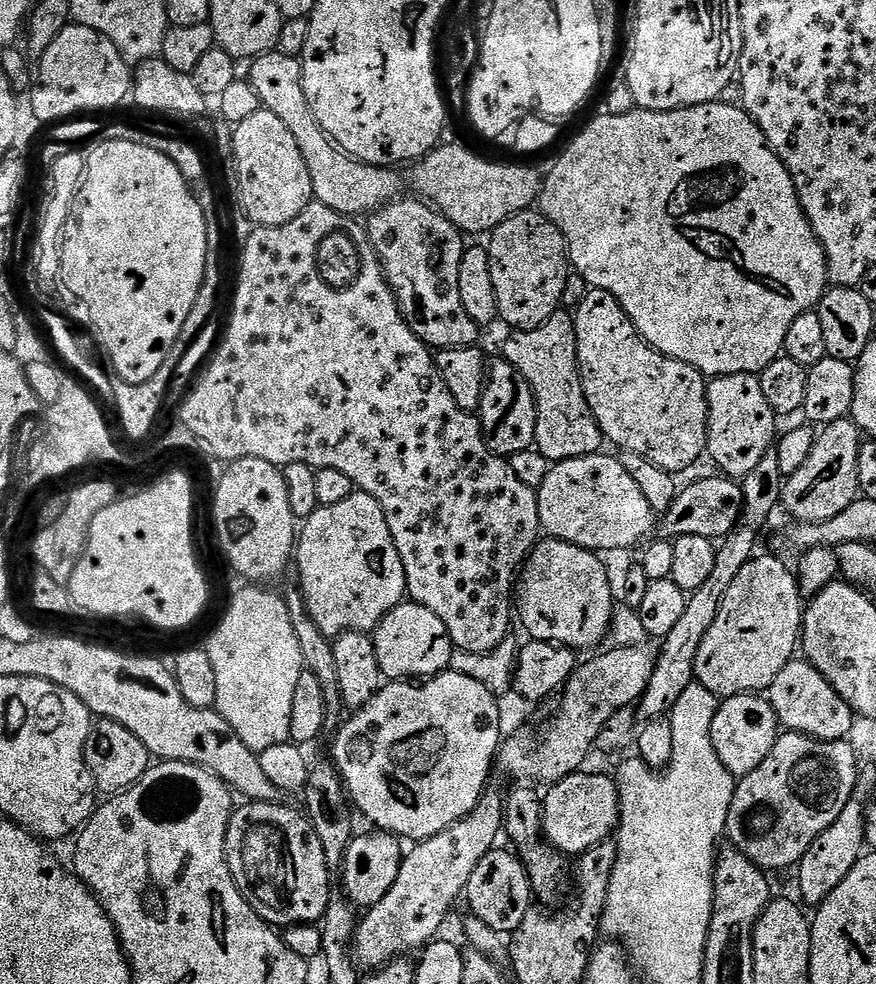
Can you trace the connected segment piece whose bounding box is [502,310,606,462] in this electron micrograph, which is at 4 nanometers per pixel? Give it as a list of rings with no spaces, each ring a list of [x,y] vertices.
[[[558,310],[549,320],[542,322],[542,326],[537,328],[526,328],[523,330],[516,330],[511,333],[512,337],[504,344],[504,352],[502,352],[503,359],[510,361],[514,366],[514,370],[518,370],[522,374],[522,378],[526,378],[526,382],[530,382],[530,390],[536,399],[536,442],[535,449],[542,453],[550,462],[559,462],[561,460],[569,460],[570,458],[582,458],[583,456],[594,456],[601,451],[600,447],[605,447],[606,441],[604,436],[600,433],[598,422],[594,418],[594,414],[590,410],[590,406],[586,402],[586,394],[582,390],[582,382],[580,381],[580,367],[576,361],[576,321],[573,313],[568,310]]]

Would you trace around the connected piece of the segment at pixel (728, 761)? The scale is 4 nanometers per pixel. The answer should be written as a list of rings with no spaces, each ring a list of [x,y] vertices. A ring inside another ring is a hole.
[[[763,695],[729,696],[721,703],[718,714],[714,714],[712,741],[722,766],[739,778],[750,774],[750,770],[758,770],[758,766],[766,762],[766,754],[774,750],[774,742],[780,731],[780,722],[776,719],[772,703]]]

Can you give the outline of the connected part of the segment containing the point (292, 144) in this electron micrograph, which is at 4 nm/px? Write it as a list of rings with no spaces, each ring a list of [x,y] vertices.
[[[260,108],[258,114],[235,124],[232,129],[232,138],[233,158],[236,163],[234,187],[240,195],[238,208],[245,212],[246,218],[255,227],[286,226],[286,222],[298,218],[298,214],[302,214],[302,210],[306,210],[306,206],[313,203],[310,170],[306,170],[302,150],[298,150],[298,142],[294,139],[294,134],[290,134],[290,129],[276,115],[270,114],[270,110]]]

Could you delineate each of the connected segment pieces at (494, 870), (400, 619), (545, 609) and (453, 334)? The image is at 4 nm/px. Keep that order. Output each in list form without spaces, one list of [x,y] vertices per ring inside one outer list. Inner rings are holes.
[[[496,847],[486,854],[478,862],[477,869],[471,875],[467,883],[465,899],[471,909],[471,915],[476,916],[484,924],[503,936],[511,935],[518,928],[530,908],[533,907],[534,897],[532,884],[529,882],[528,872],[520,857],[513,851],[502,850],[503,847]]]
[[[405,602],[398,605],[374,629],[372,641],[376,647],[376,657],[380,675],[385,681],[431,678],[445,671],[452,663],[453,646],[446,625],[426,606]]]
[[[544,538],[528,553],[518,576],[518,591],[514,596],[514,608],[518,620],[524,623],[527,634],[534,640],[549,640],[551,644],[562,644],[565,648],[581,650],[592,648],[600,639],[609,635],[612,625],[614,597],[606,570],[589,548],[579,548],[565,540]]]
[[[397,198],[391,204],[377,208],[366,220],[368,237],[374,246],[376,257],[380,259],[384,277],[396,296],[404,321],[410,330],[414,330],[416,337],[433,350],[473,347],[482,328],[474,322],[474,318],[470,318],[470,314],[466,314],[458,290],[458,266],[462,266],[465,237],[435,206],[420,198],[404,199]]]

